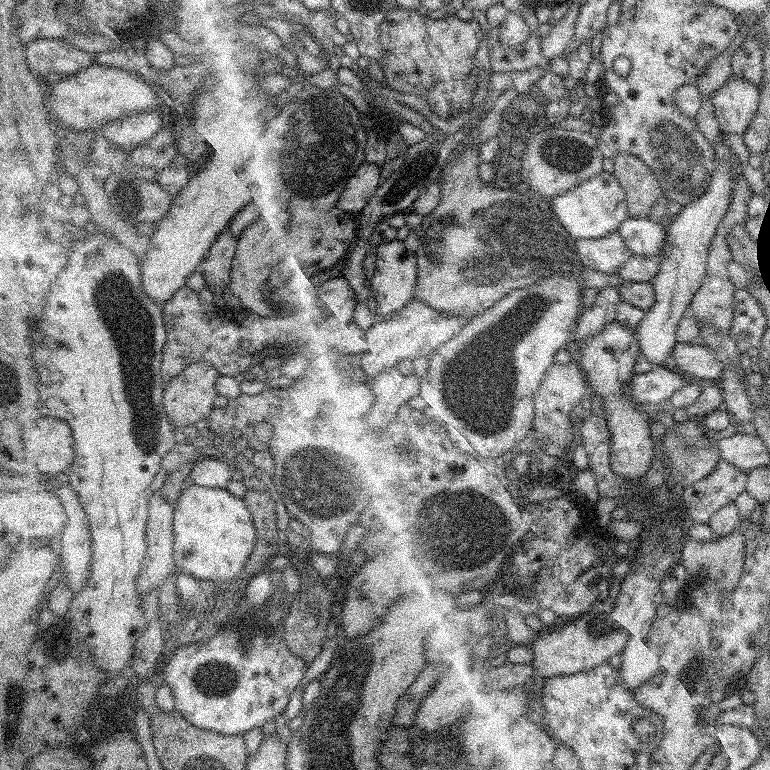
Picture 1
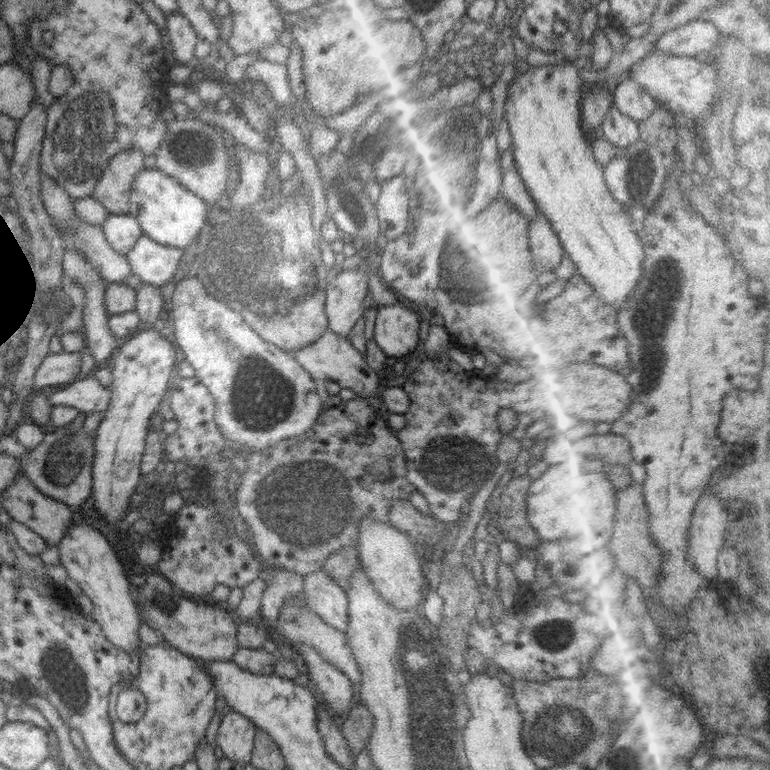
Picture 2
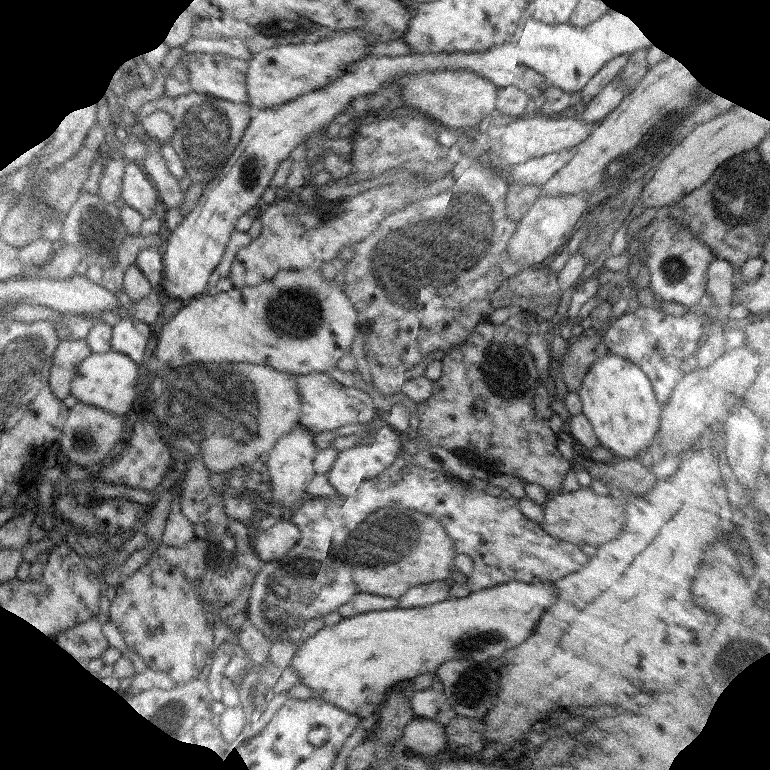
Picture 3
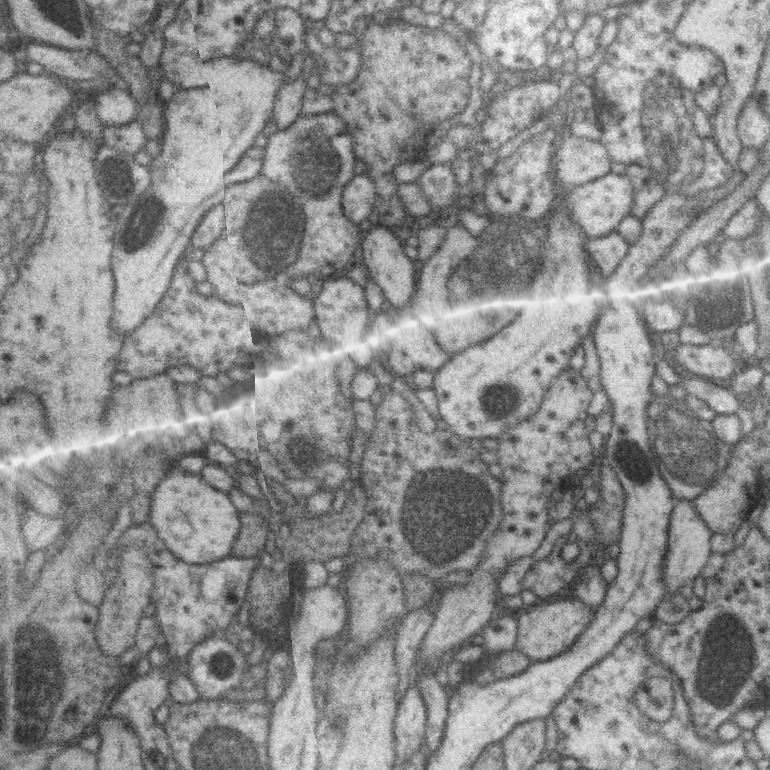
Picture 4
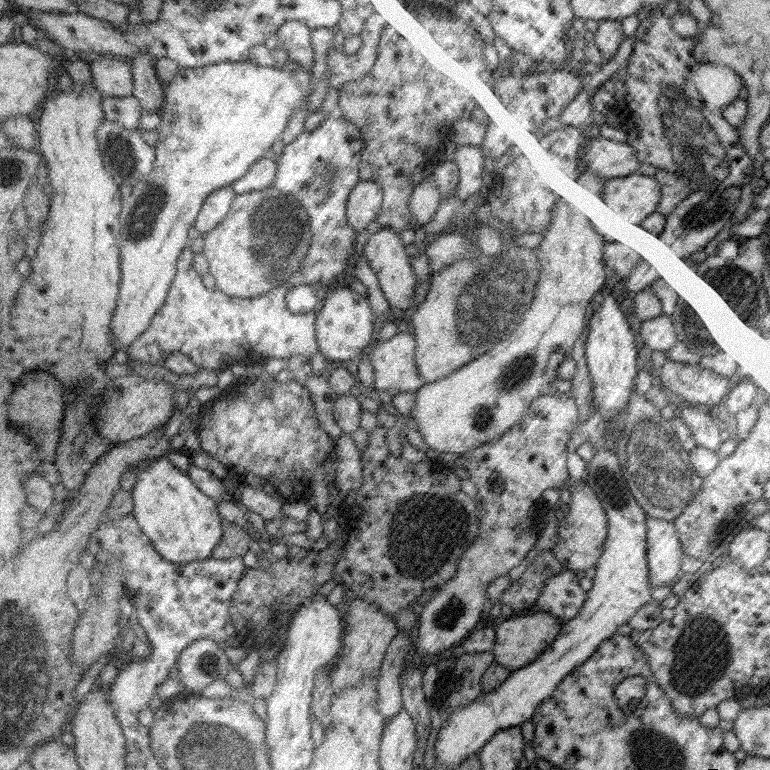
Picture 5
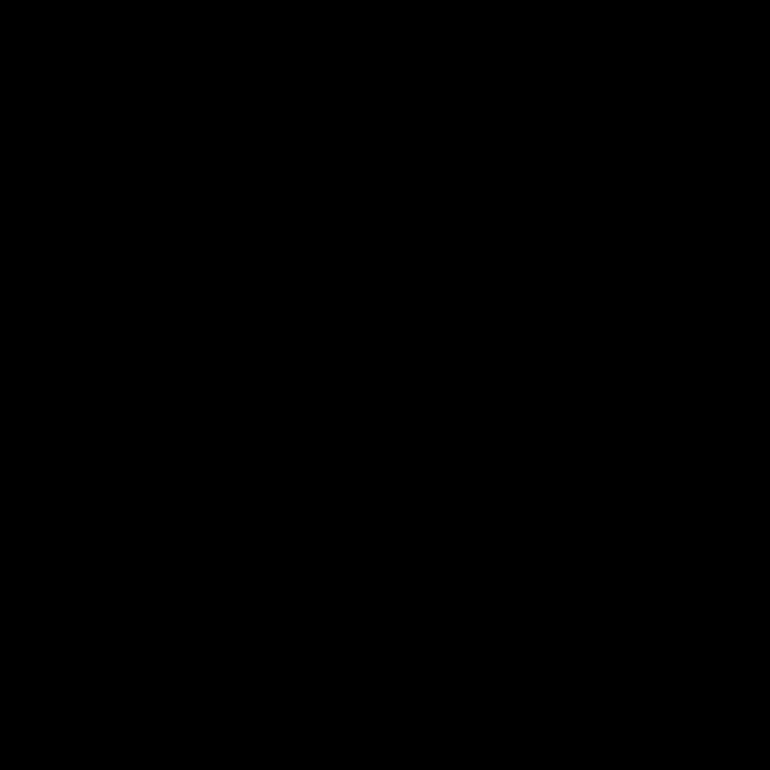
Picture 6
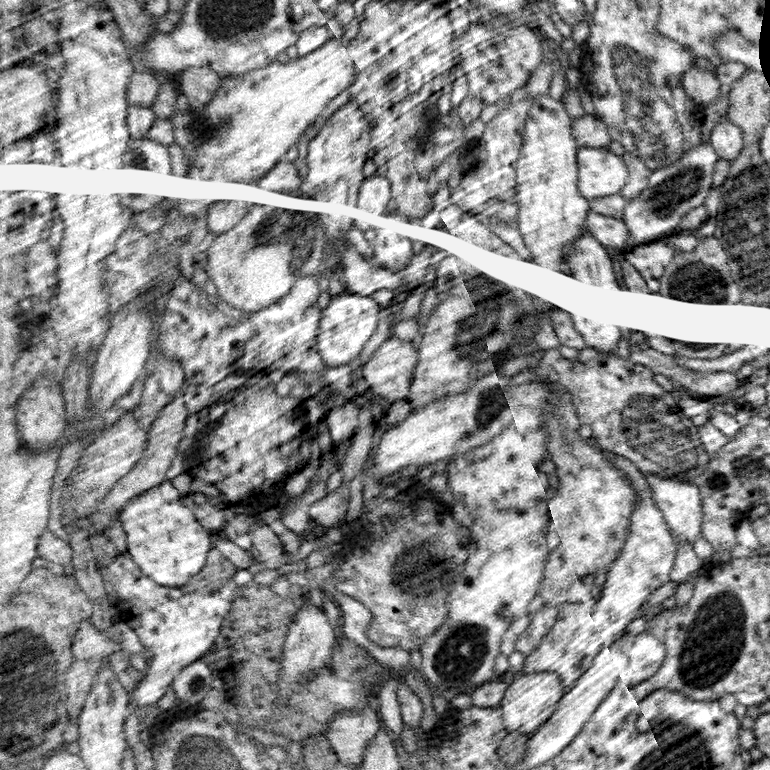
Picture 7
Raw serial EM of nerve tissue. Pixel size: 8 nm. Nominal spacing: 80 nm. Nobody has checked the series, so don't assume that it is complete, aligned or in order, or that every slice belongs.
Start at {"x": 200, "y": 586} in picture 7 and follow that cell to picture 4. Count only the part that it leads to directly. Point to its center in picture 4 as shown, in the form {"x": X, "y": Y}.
{"x": 254, "y": 535}

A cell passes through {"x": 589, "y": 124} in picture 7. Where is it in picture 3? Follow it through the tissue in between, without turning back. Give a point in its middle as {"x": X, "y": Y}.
{"x": 89, "y": 434}

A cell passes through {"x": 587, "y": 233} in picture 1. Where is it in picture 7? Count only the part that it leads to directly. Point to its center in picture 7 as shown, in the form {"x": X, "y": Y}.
{"x": 602, "y": 172}

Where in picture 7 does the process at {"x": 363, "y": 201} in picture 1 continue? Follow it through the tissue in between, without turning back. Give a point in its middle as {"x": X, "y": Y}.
{"x": 375, "y": 196}

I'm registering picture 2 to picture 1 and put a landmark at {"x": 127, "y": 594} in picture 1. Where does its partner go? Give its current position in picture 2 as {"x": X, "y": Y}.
{"x": 656, "y": 567}

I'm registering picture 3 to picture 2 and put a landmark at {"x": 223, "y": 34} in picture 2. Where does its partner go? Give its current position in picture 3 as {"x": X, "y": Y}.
{"x": 47, "y": 558}

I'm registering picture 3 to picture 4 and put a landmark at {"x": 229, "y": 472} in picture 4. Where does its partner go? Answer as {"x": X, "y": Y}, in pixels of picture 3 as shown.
{"x": 568, "y": 424}

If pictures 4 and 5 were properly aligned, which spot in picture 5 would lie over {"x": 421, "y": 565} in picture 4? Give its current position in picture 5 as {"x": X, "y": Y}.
{"x": 407, "y": 584}

